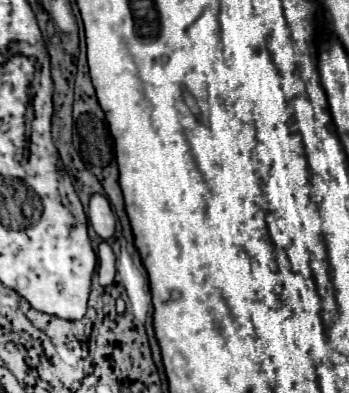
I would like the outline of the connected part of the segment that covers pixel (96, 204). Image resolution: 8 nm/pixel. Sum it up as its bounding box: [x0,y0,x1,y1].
[88,194,116,240]

